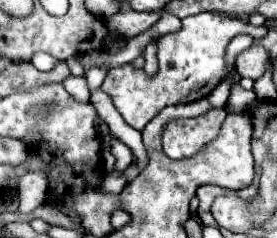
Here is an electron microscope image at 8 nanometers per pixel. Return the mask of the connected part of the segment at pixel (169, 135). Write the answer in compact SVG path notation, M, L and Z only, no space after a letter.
M209 109L201 117L177 119L175 123L169 121L169 125L163 129L163 135L161 135L163 153L171 159L193 157L203 149L205 143L217 137L225 117L227 117L227 111Z

